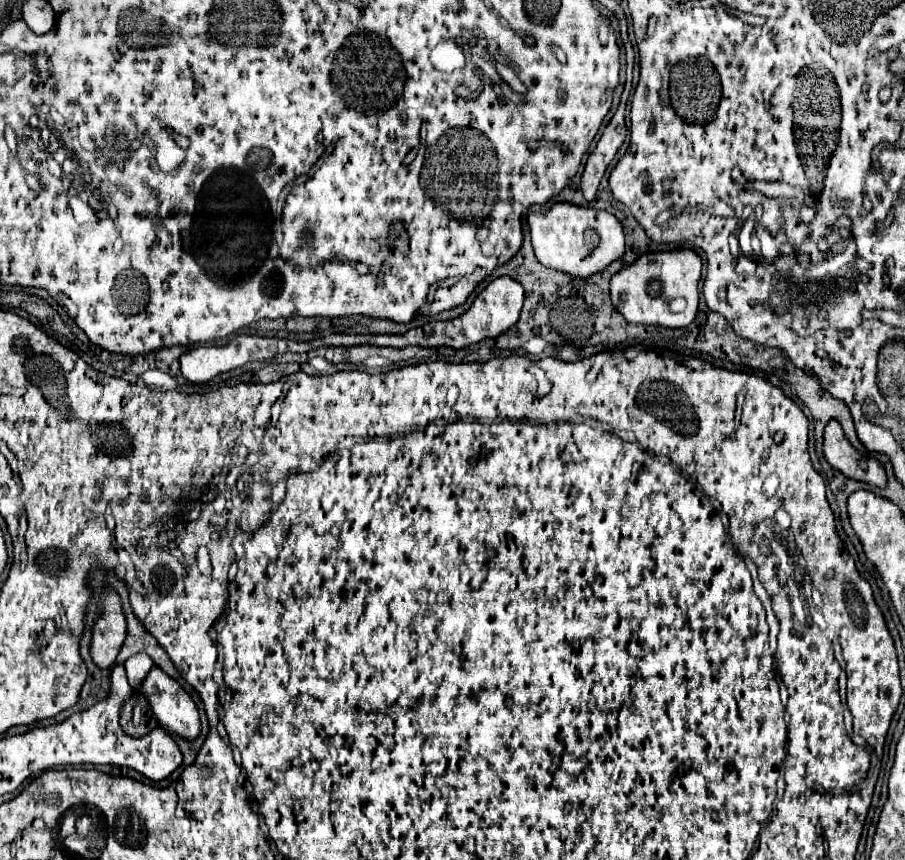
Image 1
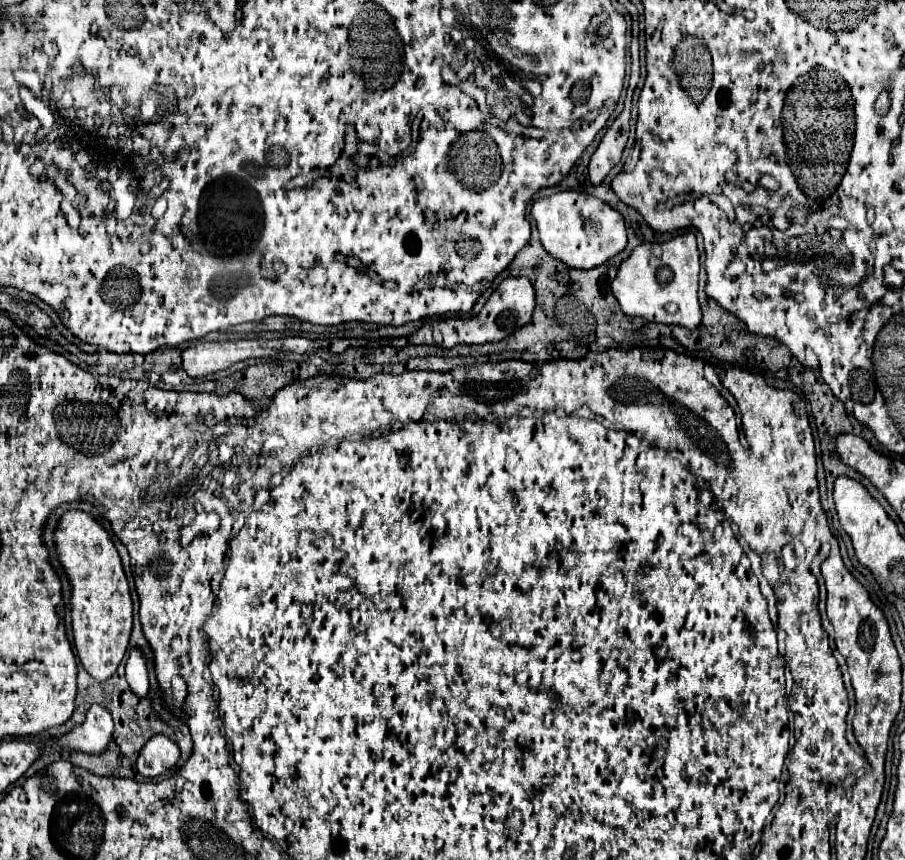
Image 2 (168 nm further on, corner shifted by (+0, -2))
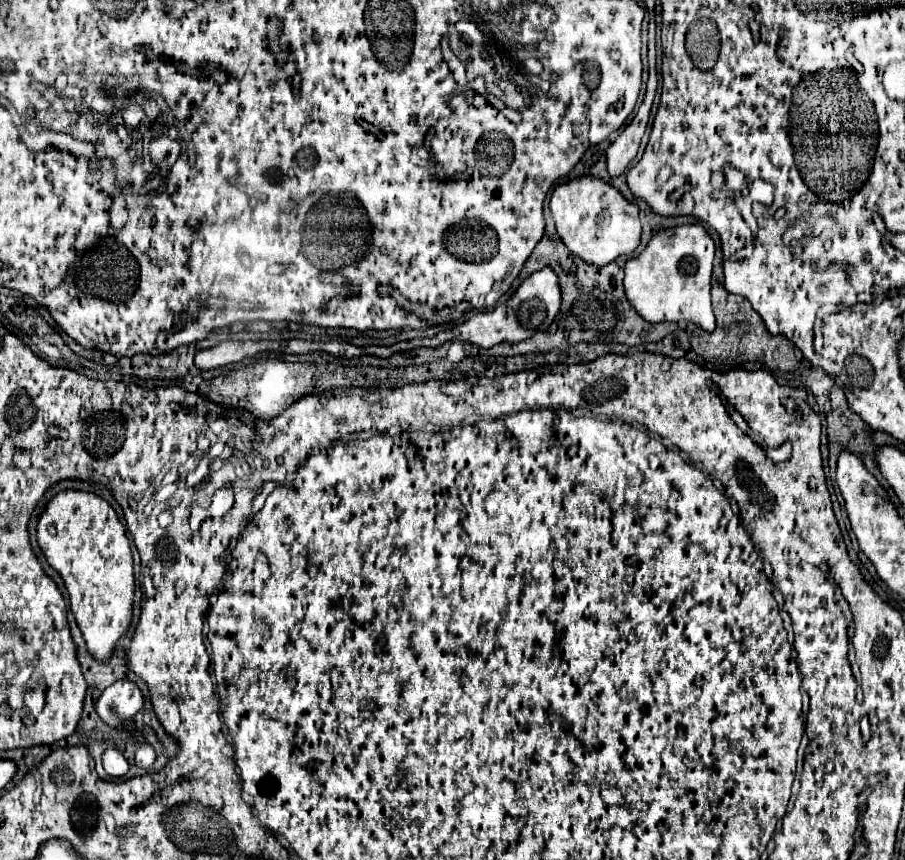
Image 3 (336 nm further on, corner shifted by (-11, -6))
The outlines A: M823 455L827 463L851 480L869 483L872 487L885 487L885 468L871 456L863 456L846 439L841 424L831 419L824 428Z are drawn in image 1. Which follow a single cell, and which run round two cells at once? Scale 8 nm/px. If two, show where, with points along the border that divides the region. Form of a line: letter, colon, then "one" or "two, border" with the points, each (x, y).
A: one

